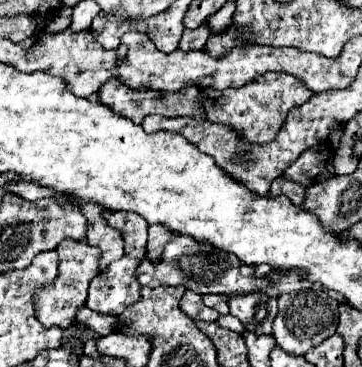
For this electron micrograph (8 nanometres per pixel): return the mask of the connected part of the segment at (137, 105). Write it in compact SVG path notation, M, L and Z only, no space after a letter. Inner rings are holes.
M113 76L109 82L105 82L99 90L99 102L109 106L115 114L121 114L125 118L131 118L135 124L141 124L147 114L159 114L159 116L191 116L191 118L203 118L203 108L199 102L195 104L195 98L199 98L199 88L195 84L187 84L185 88L177 92L161 92L161 90L137 90L123 84L117 76ZM183 100L191 100L191 104L183 104Z

